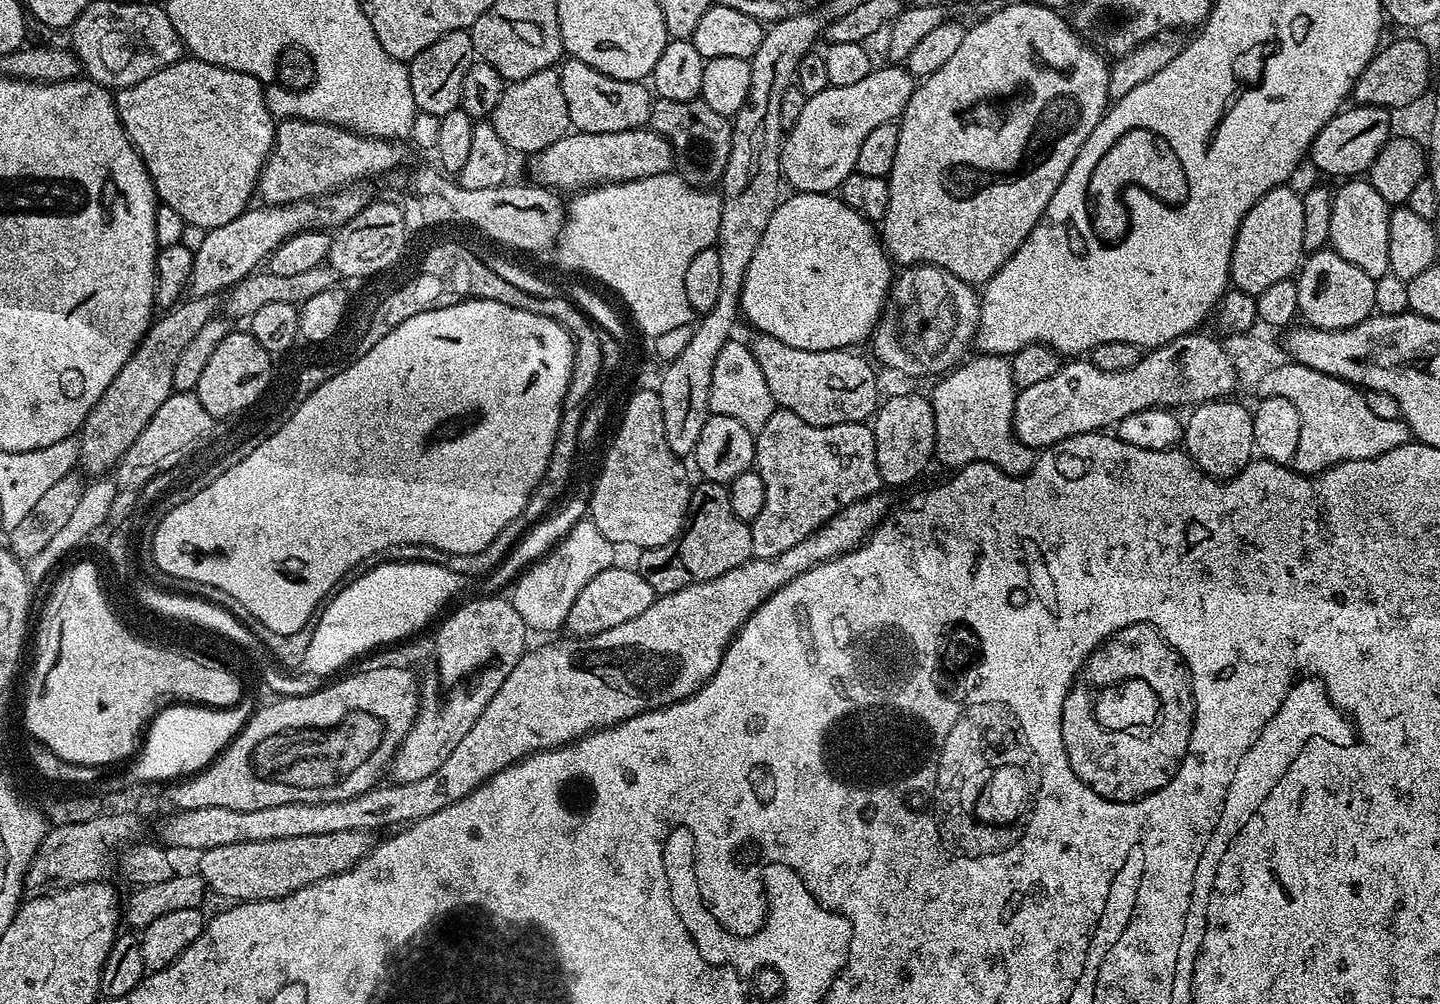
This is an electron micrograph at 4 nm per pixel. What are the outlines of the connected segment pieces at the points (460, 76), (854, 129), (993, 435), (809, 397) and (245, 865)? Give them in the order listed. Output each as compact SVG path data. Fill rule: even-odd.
M468 30L442 34L442 38L438 38L438 42L426 46L426 50L422 50L422 54L415 56L407 65L407 69L408 77L410 78L410 91L414 93L417 113L425 112L426 114L442 117L450 114L450 110L459 108L460 95L462 94L462 81L466 79L466 70L470 70L470 66L476 59L477 55L474 50L472 33Z
M873 67L866 78L851 86L830 86L808 97L798 122L787 129L780 154L783 179L795 191L831 193L837 191L851 172L856 171L862 141L883 124L899 121L912 97L914 77L907 67Z
M1003 356L971 357L957 365L951 372L941 377L930 392L935 420L935 459L958 470L974 461L986 461L1002 470L1005 476L1020 477L1029 472L1036 463L1035 449L1017 440L1012 429L1013 408L1016 402L1017 387L1013 382L1011 363Z
M756 332L750 340L750 347L758 366L762 370L762 378L766 378L766 386L770 386L770 394L774 402L785 412L798 414L802 422L810 422L810 426L825 428L839 424L863 424L875 417L876 409L882 403L880 384L876 381L876 372L859 356L859 351L845 350L798 350L798 346L786 346L786 342L778 342L778 338L767 336L765 332Z
M338 830L338 834L314 834L306 838L278 838L270 842L234 842L234 846L214 846L199 853L199 876L209 889L212 888L228 902L250 900L273 900L286 898L306 886L343 872L351 872L352 867L374 847L373 833L362 830Z

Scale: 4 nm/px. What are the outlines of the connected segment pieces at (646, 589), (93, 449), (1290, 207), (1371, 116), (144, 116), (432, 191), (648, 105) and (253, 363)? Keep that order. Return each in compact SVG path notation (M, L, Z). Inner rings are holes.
M613 566L602 570L598 578L590 578L586 582L586 587L582 589L582 594L574 598L574 606L570 606L568 615L567 631L573 637L593 636L602 634L602 630L614 630L614 626L622 626L622 622L630 622L630 618L638 618L646 606L655 602L657 594L642 578L642 574L636 571L635 567L620 568Z
M192 296L180 301L174 308L169 308L161 318L153 319L148 333L144 335L134 354L114 374L114 382L106 386L106 394L98 398L90 410L86 422L80 428L79 467L89 472L89 477L99 478L111 473L120 459L134 446L134 438L146 430L146 422L154 418L154 410L166 402L173 392L174 366L178 366L178 357L187 344L198 335L198 330L206 326L217 315L218 300L214 296ZM217 303L217 304L216 304Z
M1281 186L1262 194L1254 206L1242 218L1232 251L1230 262L1231 283L1252 296L1259 296L1262 290L1297 275L1305 259L1302 246L1302 195L1292 186Z
M1356 104L1345 107L1337 116L1330 118L1330 122L1326 122L1326 126L1322 126L1322 130L1318 130L1310 149L1310 164L1312 160L1313 166L1328 176L1359 177L1361 174L1367 173L1374 158L1378 158L1378 150L1382 150L1382 146L1392 135L1391 111L1389 109L1379 108L1377 104Z
M182 58L178 62L158 70L158 74L150 74L150 78L142 78L142 82L134 82L134 86L126 86L115 93L114 99L118 110L118 118L126 130L129 142L136 147L137 154L142 158L142 162L154 182L157 201L172 207L177 214L182 214L185 225L193 224L205 229L226 226L226 222L234 222L234 218L238 218L243 212L247 212L253 203L258 192L260 172L264 169L264 163L270 154L272 143L276 137L277 121L272 119L270 110L266 110L264 89L265 85L250 74L242 74L238 70L214 66L205 60Z
M436 166L420 168L412 176L417 197L437 196L442 203L448 204L449 210L457 216L457 221L476 228L495 245L503 246L505 249L517 248L520 252L544 252L547 248L549 251L560 236L560 231L564 229L565 201L560 201L561 197L553 189L539 183L512 183L490 186L486 190L466 190Z
M571 58L565 59L559 65L558 71L562 82L562 95L566 97L566 110L575 131L614 134L618 130L634 130L648 124L654 96L641 81L610 78L586 66L586 62Z
M229 331L222 342L218 342L218 350L210 354L210 362L206 362L206 370L202 370L202 378L198 378L196 397L210 410L213 418L221 418L232 412L232 409L241 409L248 404L258 392L269 391L266 384L268 380L267 351L258 346L258 342L252 337L251 331Z

